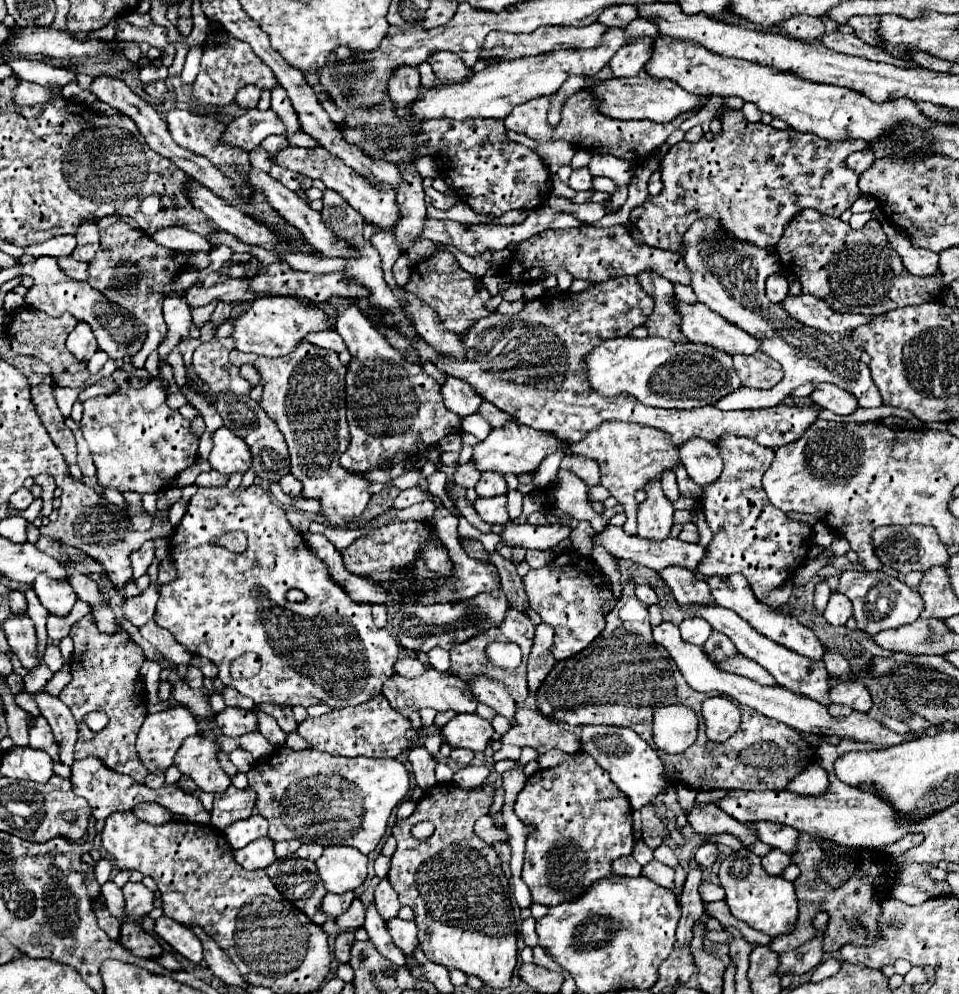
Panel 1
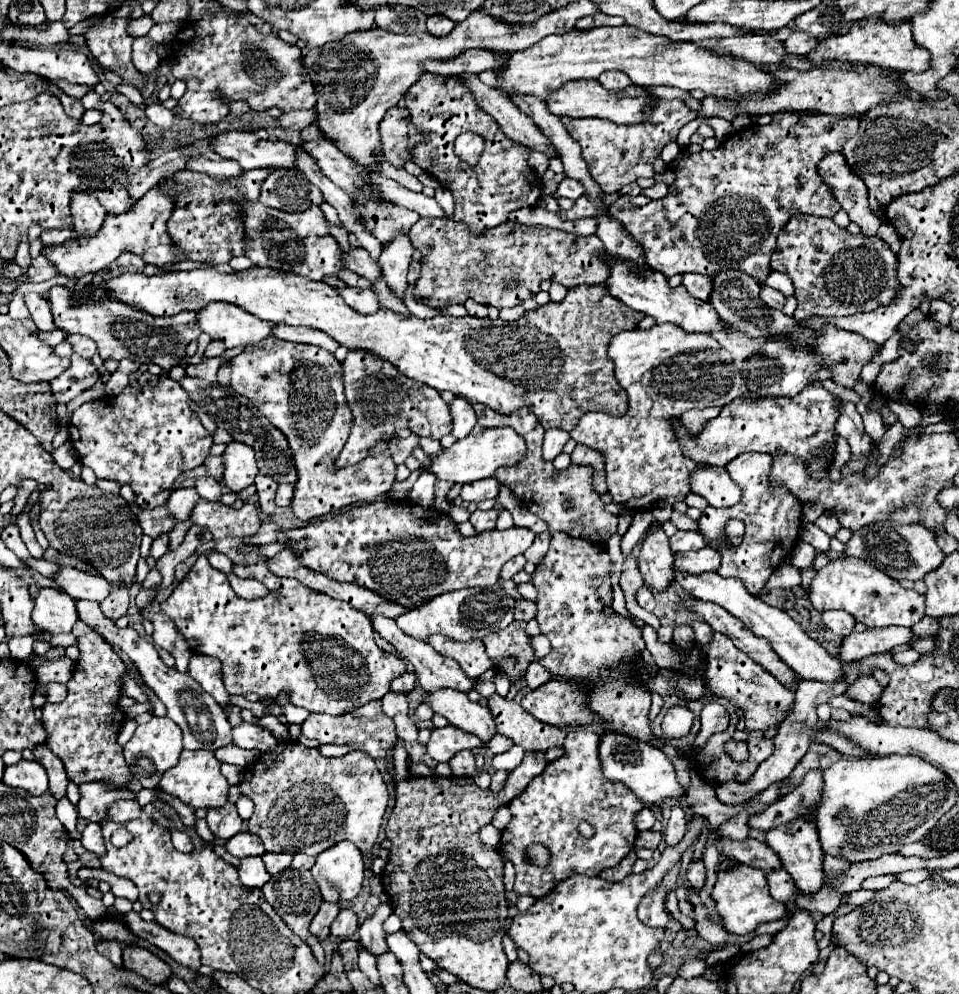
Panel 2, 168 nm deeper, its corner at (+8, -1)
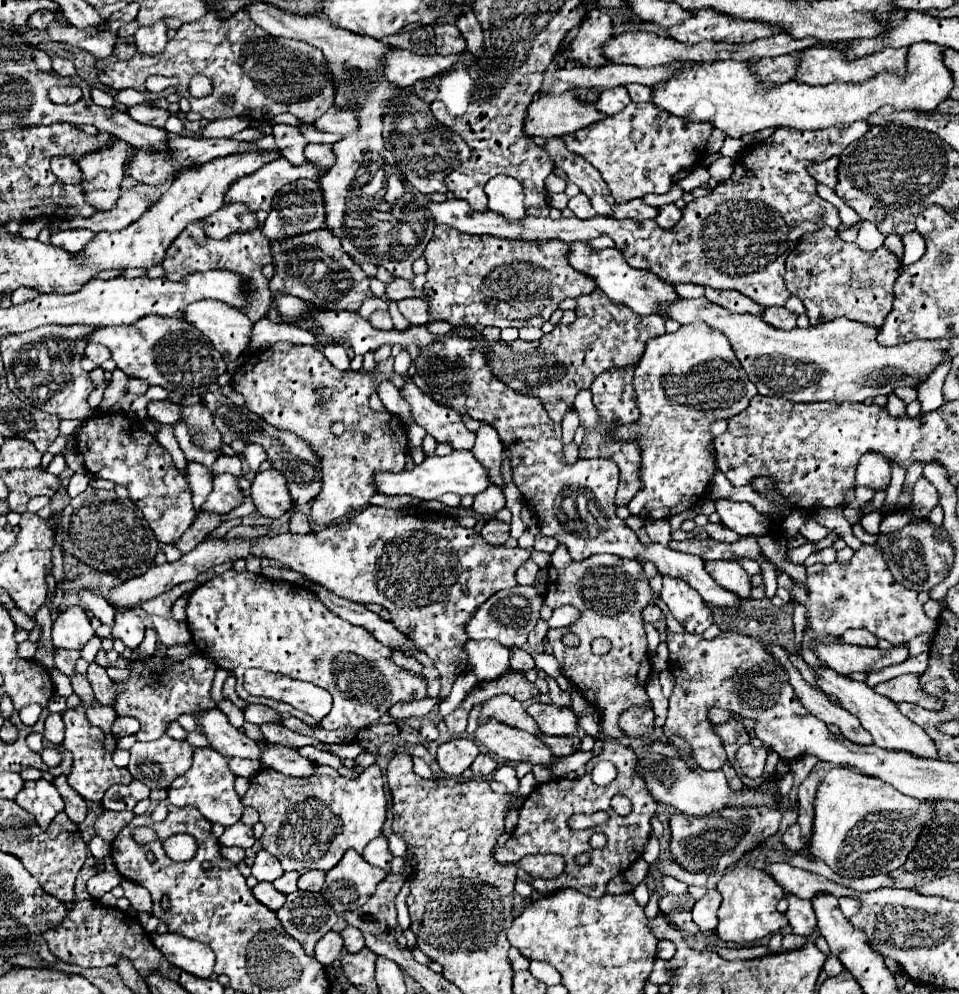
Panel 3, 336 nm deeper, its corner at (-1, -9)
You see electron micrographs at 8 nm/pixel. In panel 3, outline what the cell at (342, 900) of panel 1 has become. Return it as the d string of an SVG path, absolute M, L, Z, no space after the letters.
M328 931L328 935L324 935L316 943L316 959L324 967L332 965L332 961L336 961L342 953L344 953L344 945L342 945L342 937L338 931Z

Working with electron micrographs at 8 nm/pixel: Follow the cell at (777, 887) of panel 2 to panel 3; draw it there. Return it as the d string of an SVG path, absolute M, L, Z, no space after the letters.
M792 893L786 895L786 901L788 901L786 917L788 917L794 933L808 935L816 927L816 917L814 917L812 903L808 899L800 899L800 897L792 895Z

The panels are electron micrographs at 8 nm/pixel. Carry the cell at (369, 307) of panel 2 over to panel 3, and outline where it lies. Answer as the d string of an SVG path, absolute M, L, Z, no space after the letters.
M374 311L368 321L370 321L370 325L376 327L376 329L392 329L392 327L394 327L388 311Z

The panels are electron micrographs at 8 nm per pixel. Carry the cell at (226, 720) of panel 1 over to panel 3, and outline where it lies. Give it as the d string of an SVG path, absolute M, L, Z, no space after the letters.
M274 743L266 745L266 749L262 749L260 761L264 767L276 769L290 777L312 775L312 767L314 767L314 763L304 759L296 749L284 747L284 745L274 745Z

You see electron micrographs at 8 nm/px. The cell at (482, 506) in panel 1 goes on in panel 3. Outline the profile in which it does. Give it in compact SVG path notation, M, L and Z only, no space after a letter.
M498 519L486 521L484 527L482 527L482 531L480 531L480 535L482 535L488 543L492 543L492 545L502 545L502 543L506 543L506 539L510 537L508 533L510 533L510 525L508 525L508 523L502 523L502 521L498 521Z

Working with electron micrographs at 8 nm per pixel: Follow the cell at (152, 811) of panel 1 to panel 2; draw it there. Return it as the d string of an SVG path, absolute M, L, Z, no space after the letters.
M117 801L107 809L107 819L111 817L117 823L127 823L135 817L135 809L139 809L137 801Z

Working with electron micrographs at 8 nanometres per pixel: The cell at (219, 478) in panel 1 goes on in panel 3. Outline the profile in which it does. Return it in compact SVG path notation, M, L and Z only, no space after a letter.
M218 475L214 477L214 489L208 495L206 503L202 505L204 511L214 511L214 513L230 513L244 501L244 495L240 487L236 485L236 477L232 475Z

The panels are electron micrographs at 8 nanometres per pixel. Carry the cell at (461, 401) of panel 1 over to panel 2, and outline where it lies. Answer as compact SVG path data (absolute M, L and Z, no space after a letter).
M455 397L455 401L451 403L451 415L453 415L453 435L457 439L467 437L477 423L473 407L463 397Z

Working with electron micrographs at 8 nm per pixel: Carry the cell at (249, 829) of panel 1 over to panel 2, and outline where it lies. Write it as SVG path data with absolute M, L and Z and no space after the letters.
M239 833L235 837L231 837L225 843L227 851L239 859L243 857L261 857L265 853L265 847L259 843L259 839L253 833Z

